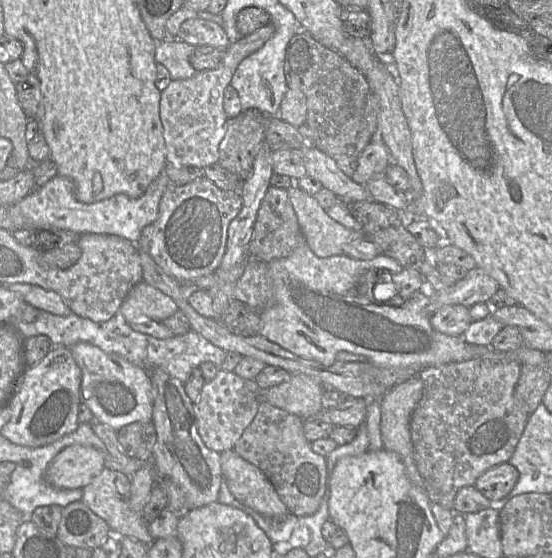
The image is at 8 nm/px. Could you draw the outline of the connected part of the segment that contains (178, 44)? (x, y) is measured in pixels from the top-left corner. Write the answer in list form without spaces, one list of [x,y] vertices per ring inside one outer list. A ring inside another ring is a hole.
[[[166,38],[156,43],[156,64],[164,65],[172,80],[189,79],[197,73],[189,62],[189,57],[195,48],[196,46],[177,38]]]

